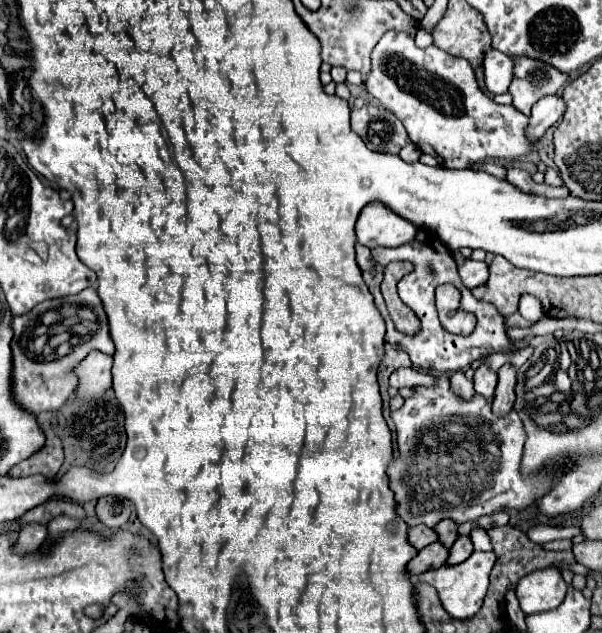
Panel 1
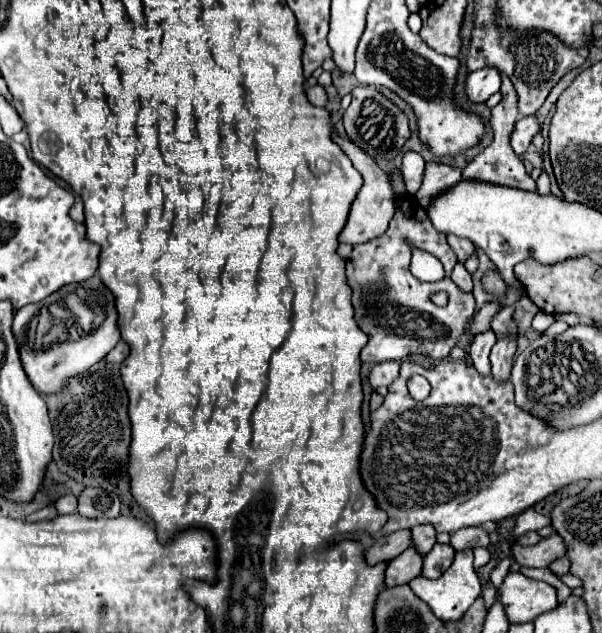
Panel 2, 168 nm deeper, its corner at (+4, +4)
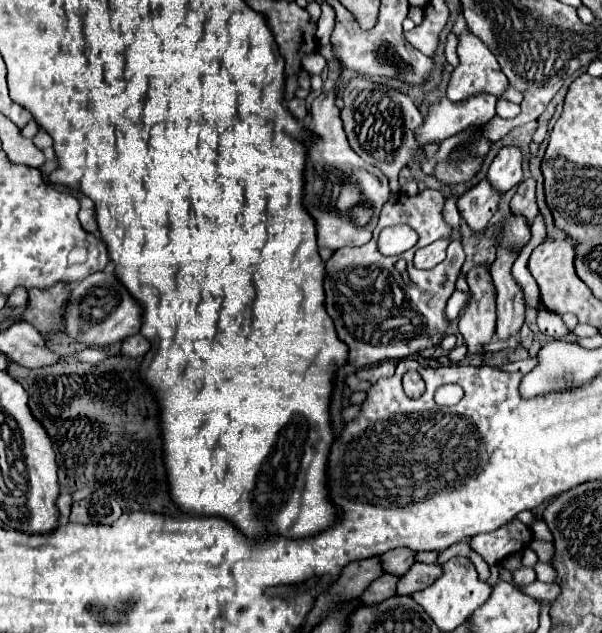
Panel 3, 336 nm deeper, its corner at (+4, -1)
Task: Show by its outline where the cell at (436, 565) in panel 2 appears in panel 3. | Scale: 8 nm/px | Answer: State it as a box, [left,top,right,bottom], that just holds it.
[397,563,443,595]

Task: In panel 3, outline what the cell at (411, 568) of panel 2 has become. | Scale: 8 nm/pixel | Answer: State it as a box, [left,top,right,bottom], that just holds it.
[361,573,399,605]

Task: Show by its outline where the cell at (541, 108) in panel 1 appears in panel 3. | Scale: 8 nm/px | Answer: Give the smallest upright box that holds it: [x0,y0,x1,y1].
[487,145,523,191]

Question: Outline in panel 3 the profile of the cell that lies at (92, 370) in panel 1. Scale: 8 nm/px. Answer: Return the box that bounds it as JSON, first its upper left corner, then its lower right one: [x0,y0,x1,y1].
[121,333,149,357]

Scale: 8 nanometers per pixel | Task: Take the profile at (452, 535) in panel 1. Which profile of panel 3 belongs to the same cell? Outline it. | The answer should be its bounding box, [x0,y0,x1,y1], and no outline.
[381,549,417,575]

